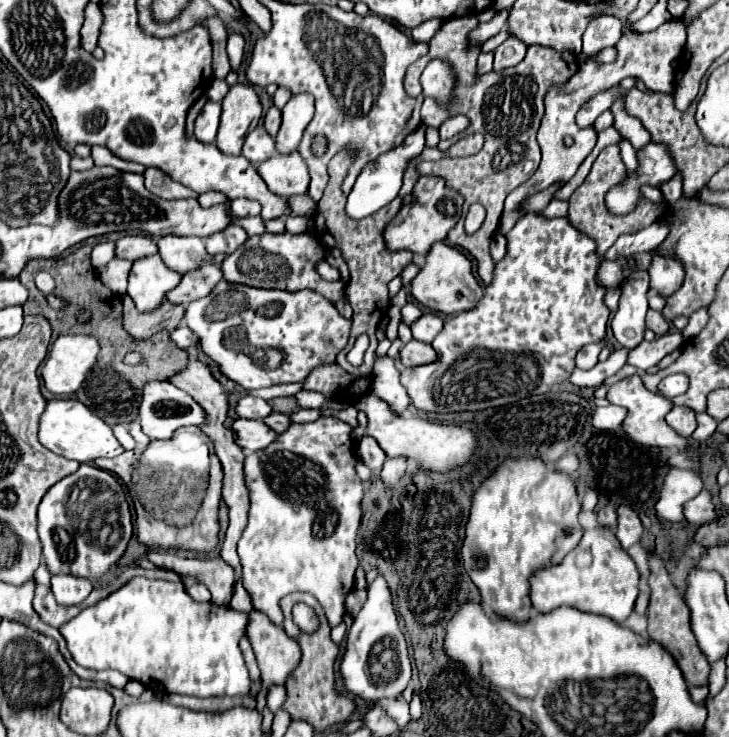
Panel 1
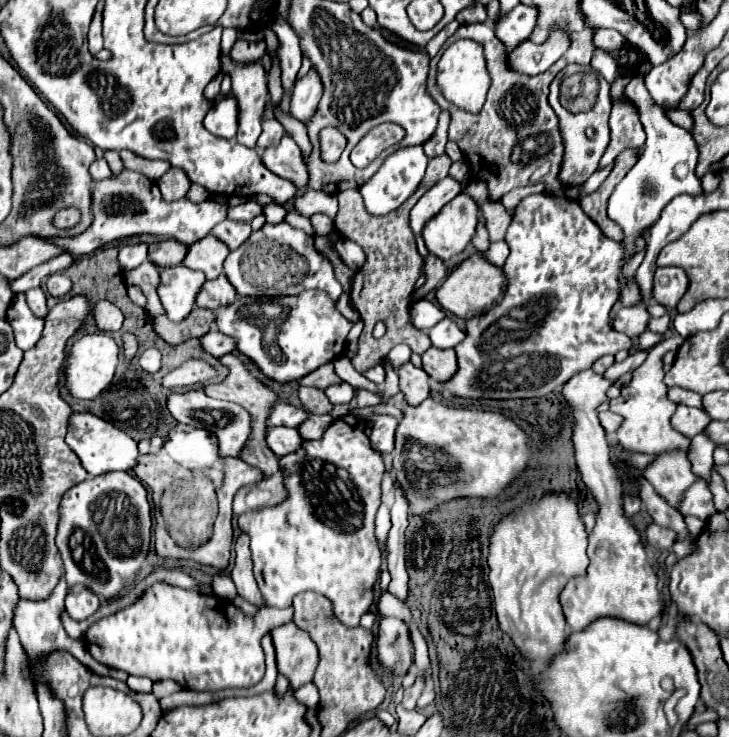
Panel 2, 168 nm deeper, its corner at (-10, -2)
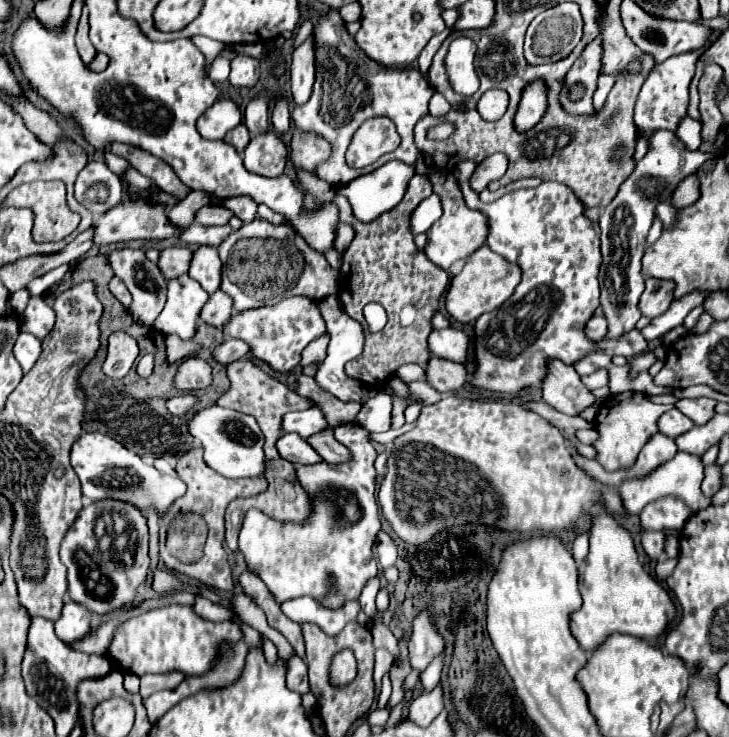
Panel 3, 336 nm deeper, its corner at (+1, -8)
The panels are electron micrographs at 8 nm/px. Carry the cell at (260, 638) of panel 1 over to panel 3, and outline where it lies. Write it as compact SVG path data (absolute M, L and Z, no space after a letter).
M297 655L286 660L286 684L290 690L305 694L309 692L308 669L305 662Z

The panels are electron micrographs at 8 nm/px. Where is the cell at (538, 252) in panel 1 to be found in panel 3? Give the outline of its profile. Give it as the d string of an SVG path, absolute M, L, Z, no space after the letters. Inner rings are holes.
M471 160L461 161L454 170L454 175L459 182L463 198L469 208L479 210L481 214L487 216L489 220L489 236L487 244L493 252L509 260L511 264L517 264L523 272L519 286L511 294L507 302L525 302L525 328L515 328L515 322L511 322L511 312L509 310L493 310L487 314L481 314L475 320L473 332L473 344L475 344L475 372L471 386L487 392L501 392L501 394L517 394L523 388L533 388L541 386L545 380L545 372L549 366L549 360L561 360L569 366L573 366L581 356L587 356L589 352L595 352L597 348L605 348L609 356L625 356L625 358L635 358L647 350L647 342L641 336L639 330L631 330L625 336L619 336L617 340L603 340L603 342L593 342L585 338L585 324L589 318L595 314L599 308L599 266L601 266L601 250L599 250L599 226L583 216L583 204L573 196L573 192L565 184L557 182L543 182L537 188L529 190L515 190L511 194L505 194L503 198L485 204L479 200L479 196L471 190L469 180L471 174L475 172L475 162ZM541 296L547 296L545 306L531 306L529 302L543 302Z

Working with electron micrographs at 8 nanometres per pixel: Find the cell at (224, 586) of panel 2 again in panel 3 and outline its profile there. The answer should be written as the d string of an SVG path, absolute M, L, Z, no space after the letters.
M235 594L235 596L229 596L231 598L231 602L233 602L233 606L231 608L235 608L235 614L239 616L239 620L241 622L245 622L245 624L249 624L249 626L253 626L255 630L259 630L263 636L267 636L269 640L273 640L275 644L277 644L277 648L279 648L279 654L285 658L285 656L291 656L293 654L293 648L291 648L291 644L277 632L277 630L273 630L269 624L267 624L267 620L265 620L265 614L261 614L259 612L259 608L253 604L253 602L249 602L249 598L245 598L245 596L241 596L241 594Z

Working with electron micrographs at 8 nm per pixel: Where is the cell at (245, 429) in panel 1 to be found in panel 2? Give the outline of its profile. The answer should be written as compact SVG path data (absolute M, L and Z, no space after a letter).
M270 426L266 432L266 440L268 440L268 446L272 448L272 452L280 458L296 452L304 444L304 438L300 436L300 432L296 428Z

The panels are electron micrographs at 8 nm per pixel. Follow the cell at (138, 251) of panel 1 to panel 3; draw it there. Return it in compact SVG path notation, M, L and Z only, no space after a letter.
M179 246L179 248L165 248L159 252L157 266L161 268L161 274L171 280L175 276L181 276L189 270L189 260L191 260L191 248Z

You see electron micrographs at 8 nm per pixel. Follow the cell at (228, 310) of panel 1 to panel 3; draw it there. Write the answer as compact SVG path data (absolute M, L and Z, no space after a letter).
M305 296L289 298L273 306L261 306L257 310L245 310L235 316L221 328L225 336L245 340L251 348L251 354L263 362L267 362L275 372L289 374L299 366L303 348L317 340L317 336L327 334L325 320L321 320L321 312L313 300L305 300Z

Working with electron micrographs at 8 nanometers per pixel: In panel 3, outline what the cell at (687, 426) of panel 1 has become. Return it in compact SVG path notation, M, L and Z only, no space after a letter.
M671 408L669 412L665 412L661 418L659 418L659 432L663 432L665 436L669 436L669 438L677 438L677 436L681 436L681 434L685 434L687 430L691 430L695 424L687 418L687 416L683 416L677 408Z

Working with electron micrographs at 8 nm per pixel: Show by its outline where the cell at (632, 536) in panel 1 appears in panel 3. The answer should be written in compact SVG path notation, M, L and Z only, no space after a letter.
M649 530L643 532L641 544L643 544L643 550L647 552L647 556L651 560L661 560L663 558L663 542L665 542L663 532L649 532Z

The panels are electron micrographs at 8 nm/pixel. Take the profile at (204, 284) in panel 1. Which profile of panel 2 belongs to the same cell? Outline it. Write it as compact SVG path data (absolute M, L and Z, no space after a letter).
M224 274L216 280L208 280L204 284L204 290L200 290L196 306L208 308L208 310L218 310L224 306L230 306L236 300L236 290L234 286L224 278Z

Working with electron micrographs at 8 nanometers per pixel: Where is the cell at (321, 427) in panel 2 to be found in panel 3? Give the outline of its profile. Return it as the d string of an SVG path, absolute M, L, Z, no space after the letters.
M325 428L325 432L317 432L317 436L309 436L307 440L309 444L313 444L313 450L329 464L349 460L349 450L333 438L333 428Z

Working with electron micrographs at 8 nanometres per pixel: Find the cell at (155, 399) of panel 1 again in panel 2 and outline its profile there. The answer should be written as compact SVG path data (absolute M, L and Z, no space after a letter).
M192 390L186 394L172 394L168 398L168 410L176 422L204 428L204 430L210 430L212 434L216 434L220 458L240 458L242 456L246 442L250 438L250 432L252 432L252 416L240 404L214 400L214 398L206 396L204 390Z

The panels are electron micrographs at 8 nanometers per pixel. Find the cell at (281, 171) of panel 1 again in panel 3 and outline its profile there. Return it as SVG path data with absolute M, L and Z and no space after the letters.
M273 130L261 136L253 136L243 152L245 168L253 174L267 178L281 176L287 160L289 160L287 146L283 144L283 138L277 136Z

